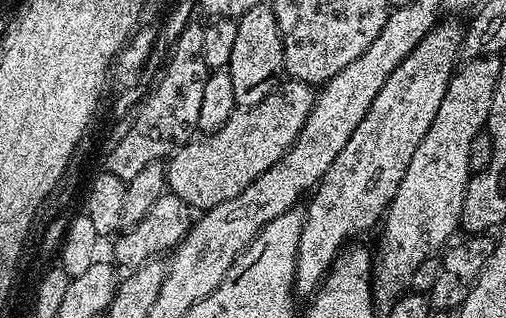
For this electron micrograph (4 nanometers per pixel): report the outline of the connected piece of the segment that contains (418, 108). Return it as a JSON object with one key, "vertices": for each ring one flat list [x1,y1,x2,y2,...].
{"vertices":[[438,20,431,32,423,39,419,39,416,47,407,55,407,59,403,59,403,63,399,63,399,67,395,67,395,71,387,75,387,83,379,87,379,95,375,95,367,115,363,115,359,127,351,131,351,139,347,139,343,151,335,155,335,163,327,167,321,182,312,190,308,198,309,209,304,210,303,231,299,235,297,278,293,280,293,288,298,294,312,294,325,278,337,254,346,248,347,243,360,238,357,236,367,232,376,221,378,224,393,201,399,183,411,163,411,155,415,155,423,135,427,135,431,119,435,119,435,111,439,111,439,103,443,103,443,95,447,95,449,80,453,78,459,65,457,56,460,58,463,53,466,26,457,22,460,20,449,20,453,21]]}

